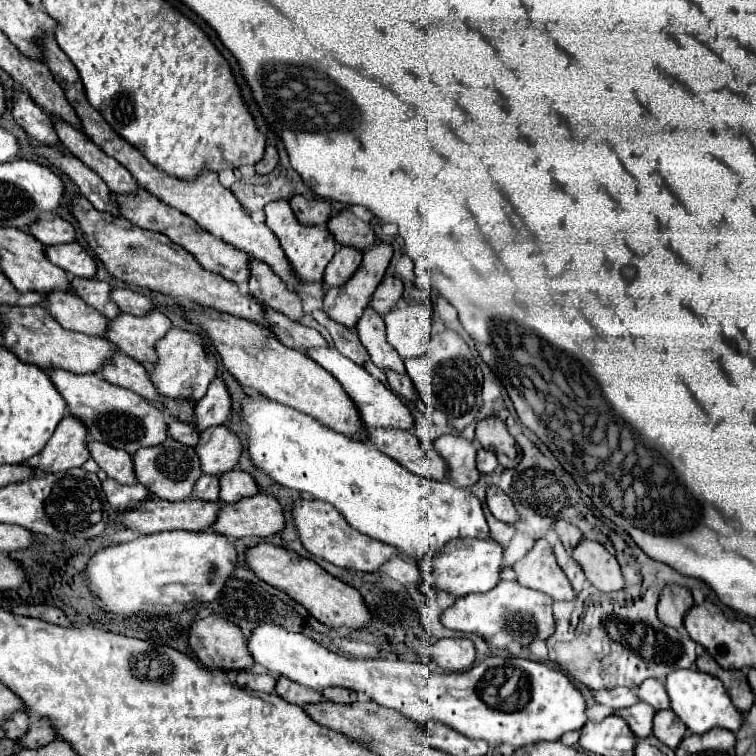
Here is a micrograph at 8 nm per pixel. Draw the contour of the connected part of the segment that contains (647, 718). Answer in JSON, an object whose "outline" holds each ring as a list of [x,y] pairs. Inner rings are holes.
{"outline":[[[634,704],[632,708],[622,708],[622,710],[614,710],[614,716],[620,716],[622,720],[628,722],[630,730],[634,736],[638,736],[638,740],[646,738],[652,734],[652,720],[654,720],[656,710],[648,704]]]}

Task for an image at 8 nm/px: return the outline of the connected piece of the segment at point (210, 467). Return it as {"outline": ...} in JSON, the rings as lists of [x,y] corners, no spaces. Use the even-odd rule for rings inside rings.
{"outline":[[[214,426],[200,434],[194,450],[198,454],[202,474],[220,476],[238,464],[242,444],[226,426]]]}

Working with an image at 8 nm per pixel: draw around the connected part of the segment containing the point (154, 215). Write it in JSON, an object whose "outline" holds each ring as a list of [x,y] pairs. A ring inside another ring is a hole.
{"outline":[[[138,190],[134,194],[128,194],[128,196],[120,196],[120,194],[114,194],[114,202],[120,210],[120,214],[128,220],[132,220],[134,224],[138,224],[140,228],[146,228],[146,230],[154,230],[154,232],[162,232],[166,234],[174,244],[180,244],[184,250],[192,252],[192,256],[200,262],[200,266],[204,270],[210,270],[210,272],[216,272],[220,274],[222,278],[234,282],[234,284],[240,284],[240,282],[248,282],[248,256],[240,250],[236,250],[234,246],[222,242],[220,238],[212,236],[210,232],[202,230],[192,218],[188,218],[186,214],[178,212],[176,208],[170,208],[168,204],[160,202],[156,196],[152,196],[150,192],[146,190]]]}

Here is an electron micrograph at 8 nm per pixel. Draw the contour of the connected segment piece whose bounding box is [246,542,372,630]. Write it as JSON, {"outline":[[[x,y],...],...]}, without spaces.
{"outline":[[[256,544],[246,548],[246,566],[266,584],[284,590],[292,600],[302,604],[318,622],[322,622],[328,628],[352,628],[360,630],[366,628],[372,622],[372,614],[368,606],[364,604],[360,592],[334,576],[330,576],[324,568],[320,568],[314,560],[306,560],[290,550],[284,550],[274,544]]]}

